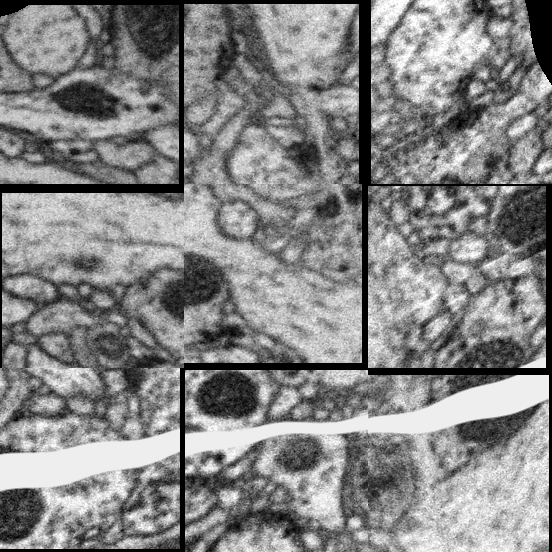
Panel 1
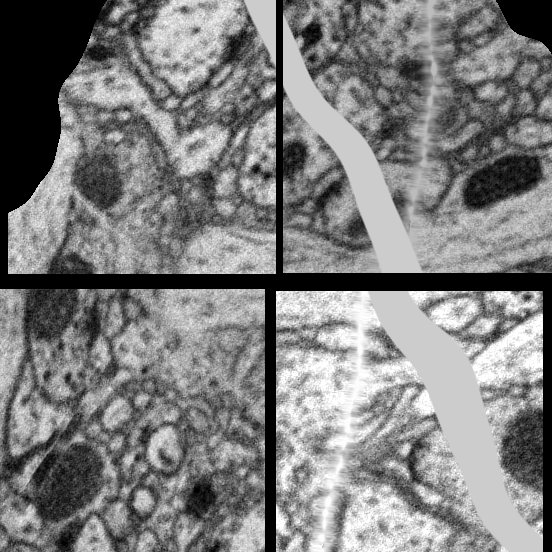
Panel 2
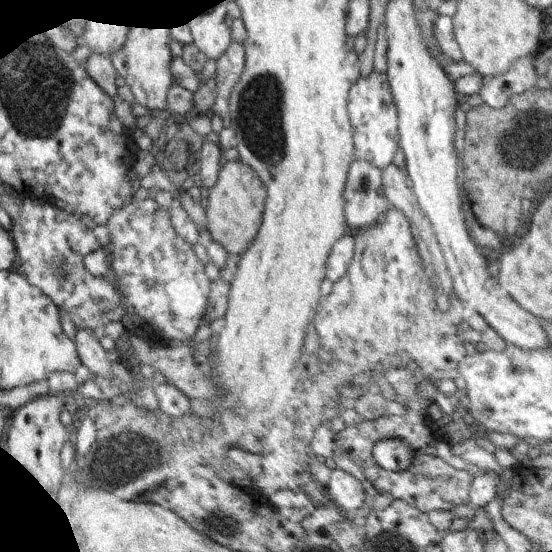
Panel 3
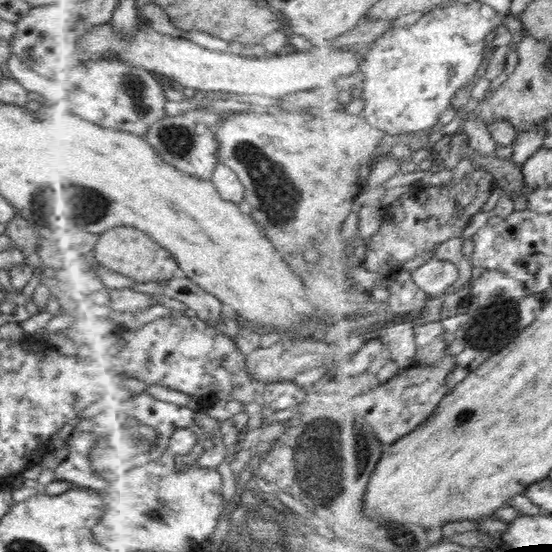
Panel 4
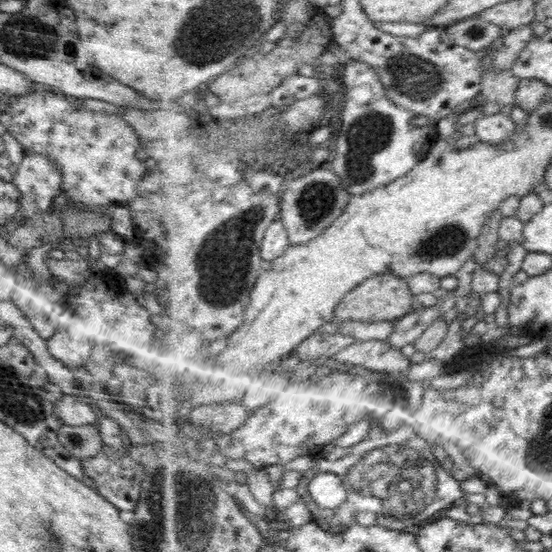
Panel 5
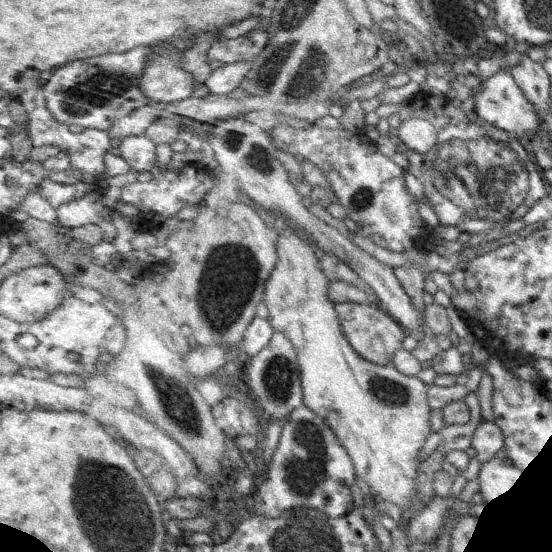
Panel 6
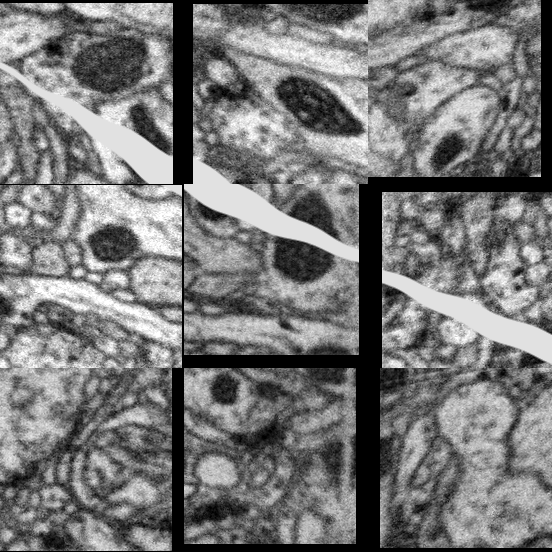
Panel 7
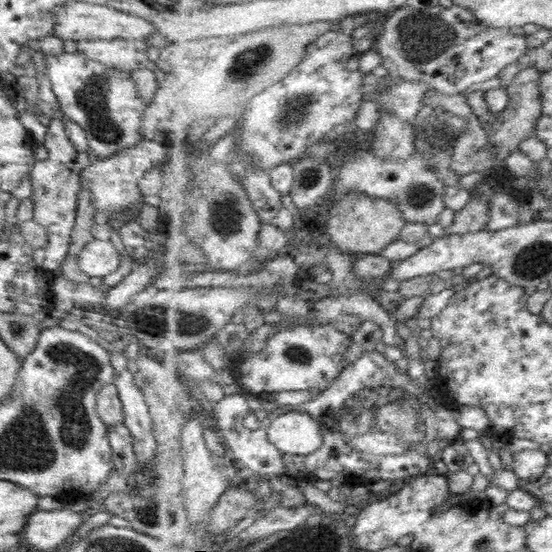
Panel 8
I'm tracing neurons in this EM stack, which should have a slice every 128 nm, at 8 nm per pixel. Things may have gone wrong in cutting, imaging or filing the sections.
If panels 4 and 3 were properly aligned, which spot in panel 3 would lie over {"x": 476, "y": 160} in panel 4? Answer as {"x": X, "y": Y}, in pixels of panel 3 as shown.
{"x": 466, "y": 474}

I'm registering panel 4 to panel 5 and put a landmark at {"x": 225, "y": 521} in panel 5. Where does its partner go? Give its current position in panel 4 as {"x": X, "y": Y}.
{"x": 294, "y": 462}

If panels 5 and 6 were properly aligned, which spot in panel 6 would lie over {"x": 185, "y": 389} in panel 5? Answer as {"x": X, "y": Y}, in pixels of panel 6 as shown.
{"x": 257, "y": 164}

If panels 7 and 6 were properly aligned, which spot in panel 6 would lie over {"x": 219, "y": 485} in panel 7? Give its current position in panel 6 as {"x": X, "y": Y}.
{"x": 414, "y": 114}

